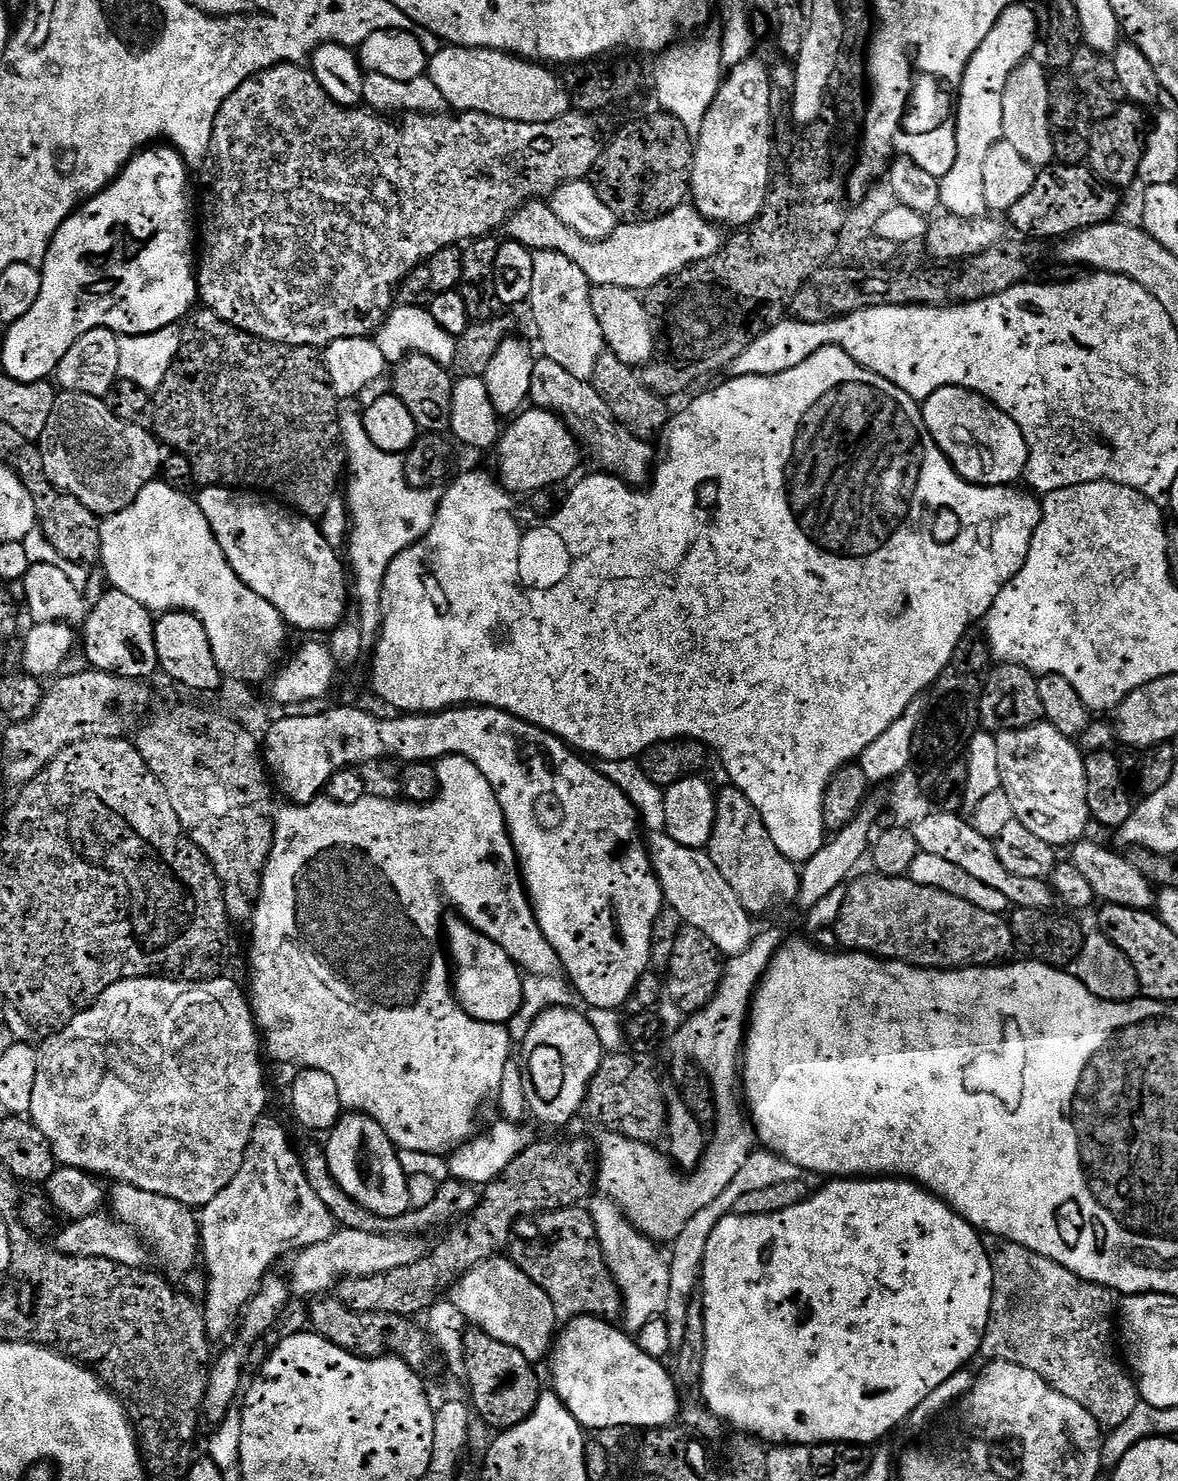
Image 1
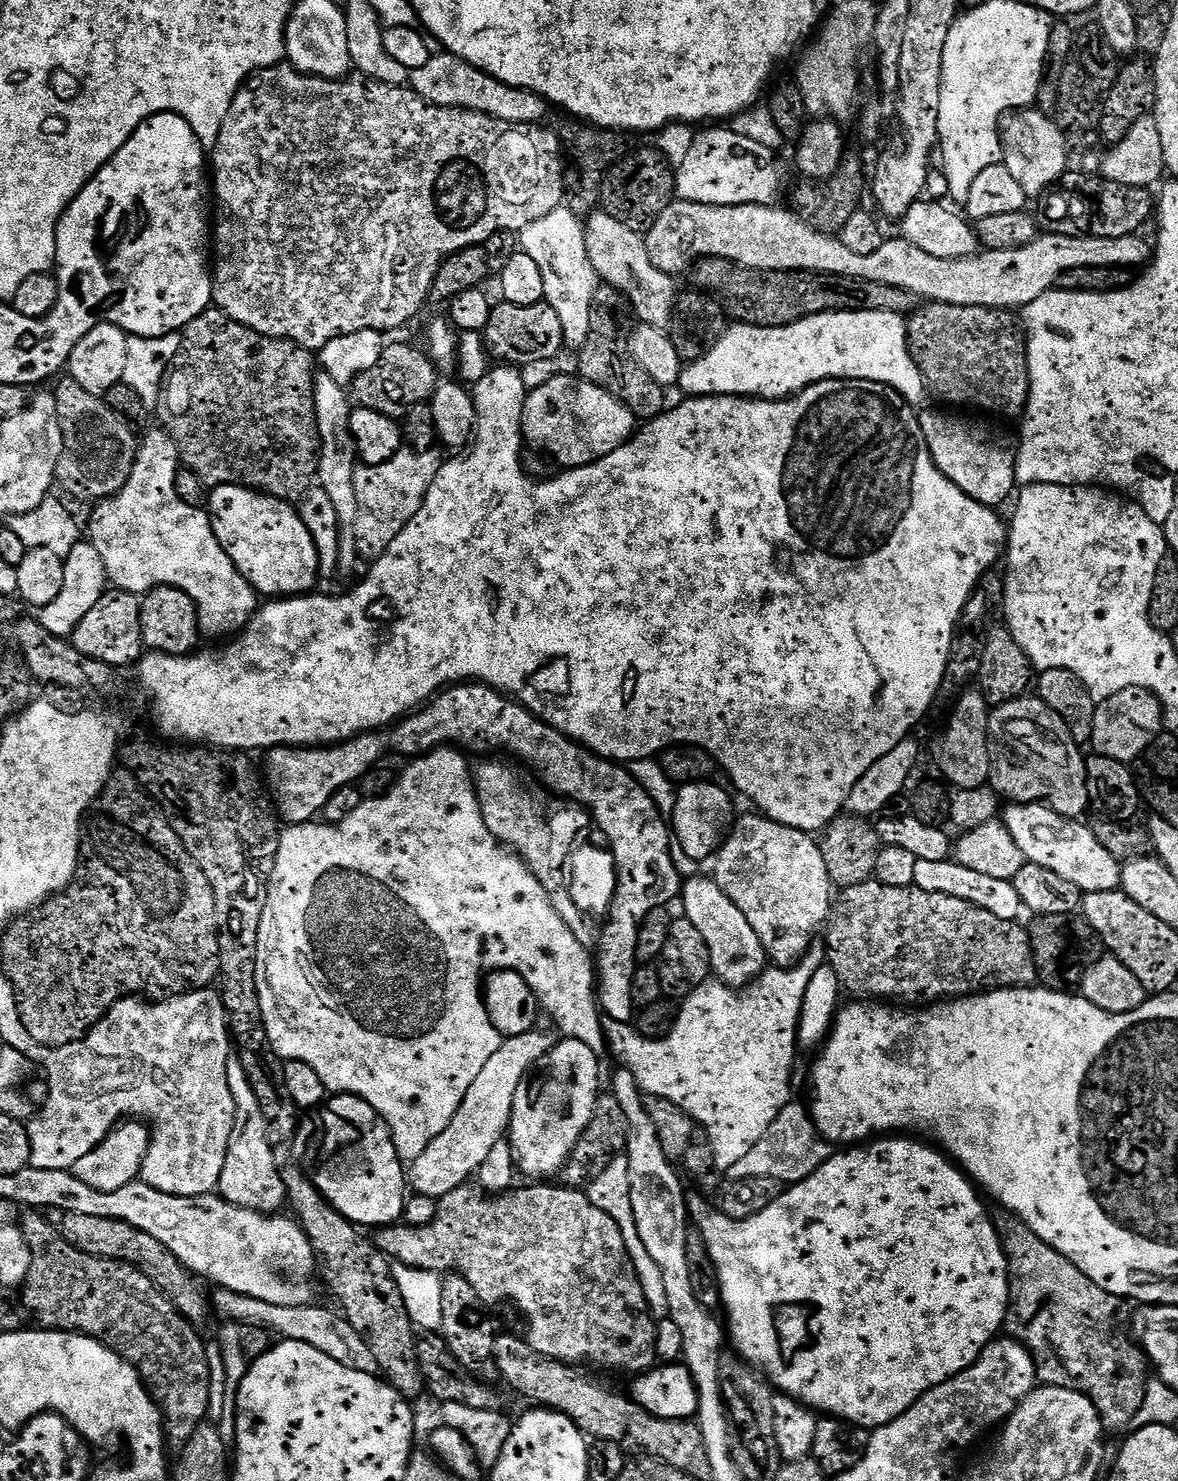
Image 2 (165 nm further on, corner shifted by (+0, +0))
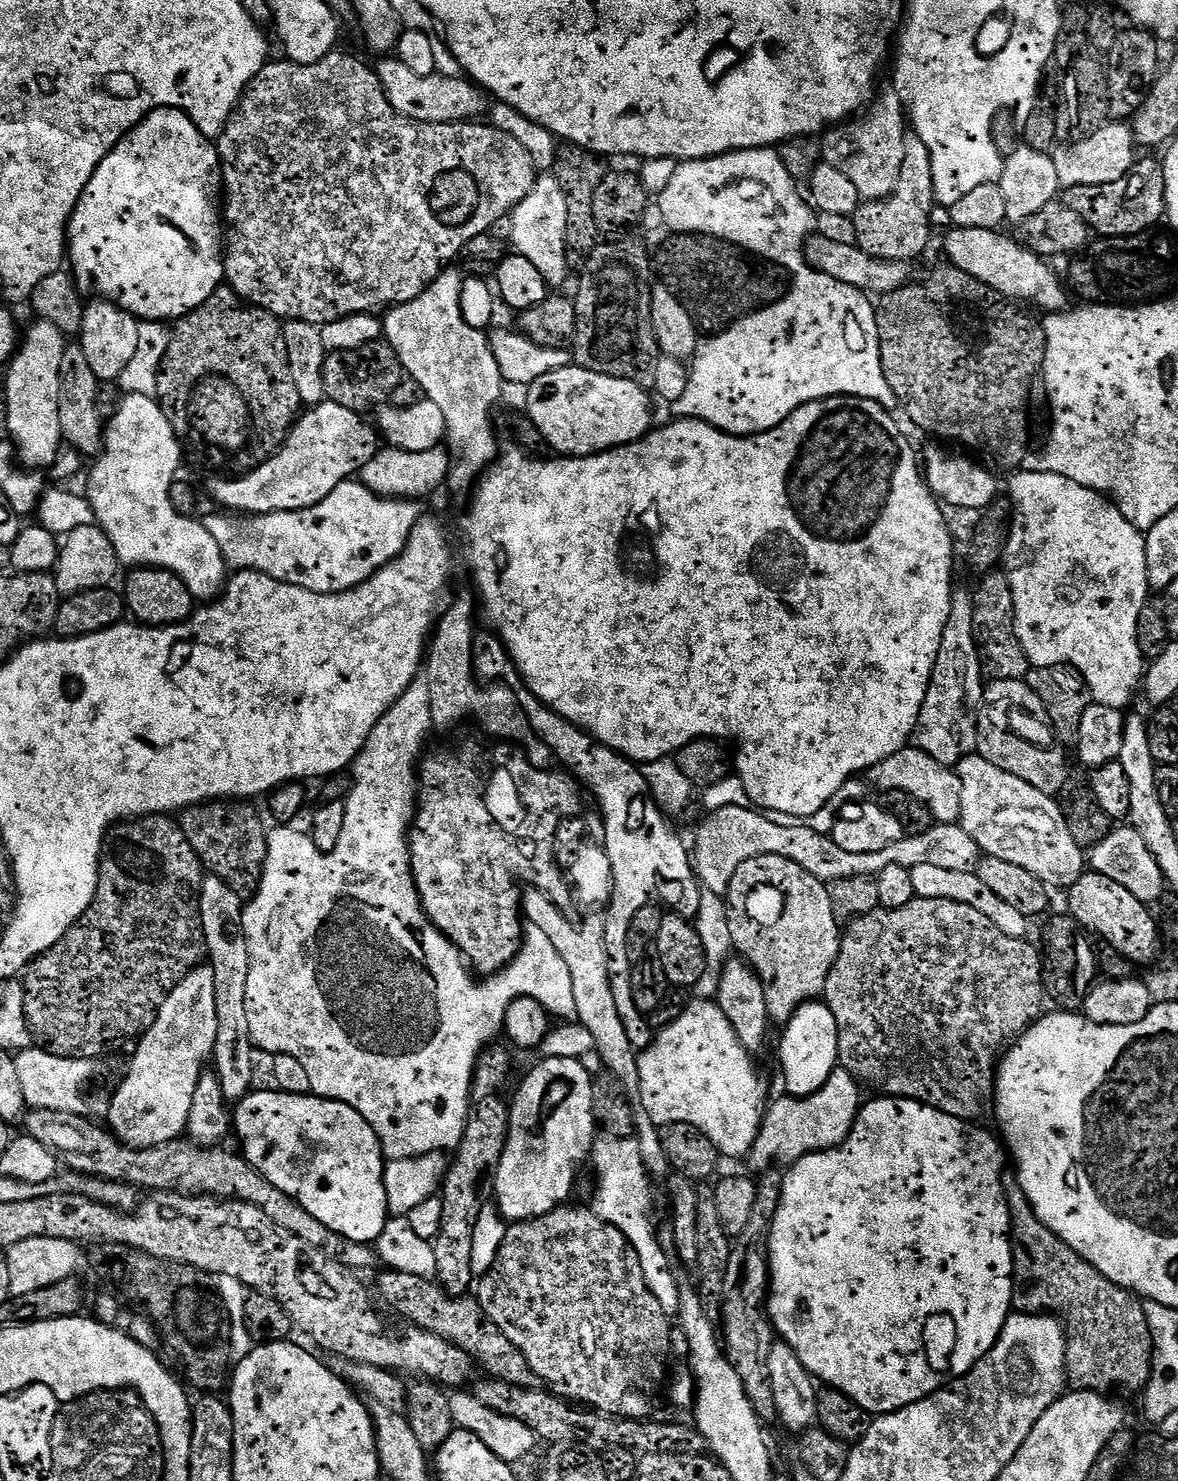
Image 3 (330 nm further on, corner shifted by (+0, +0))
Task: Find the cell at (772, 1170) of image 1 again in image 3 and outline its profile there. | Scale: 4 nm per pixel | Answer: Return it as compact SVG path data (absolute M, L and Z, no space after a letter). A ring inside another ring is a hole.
M836 1066L828 1081L814 1094L781 1094L777 1100L775 1097L767 1105L758 1138L746 1157L746 1163L753 1168L751 1171L763 1174L777 1166L794 1165L815 1152L840 1147L841 1142L852 1133L856 1115L862 1107L860 1092L862 1093L861 1085L852 1077L850 1070Z

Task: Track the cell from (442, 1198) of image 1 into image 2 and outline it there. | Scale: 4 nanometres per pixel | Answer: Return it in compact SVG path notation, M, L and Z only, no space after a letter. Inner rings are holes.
M469 1182L450 1190L450 1194L440 1197L436 1201L436 1213L426 1226L410 1226L403 1222L390 1224L379 1229L380 1232L374 1236L374 1243L389 1261L397 1264L406 1264L411 1268L421 1268L427 1272L439 1272L441 1274L456 1273L466 1278L470 1286L474 1286L478 1298L489 1306L504 1304L509 1300L522 1315L528 1316L528 1333L526 1339L529 1346L538 1350L538 1354L546 1354L546 1358L562 1360L565 1364L575 1365L576 1360L589 1360L608 1372L634 1372L641 1374L651 1371L657 1367L656 1359L656 1325L651 1312L648 1311L648 1303L642 1290L642 1282L634 1270L634 1262L628 1258L626 1242L622 1238L622 1230L618 1230L618 1222L606 1214L606 1210L598 1210L594 1202L590 1202L587 1191L578 1188L559 1186L555 1188L552 1182L536 1182L533 1188L520 1188L503 1192L500 1195L489 1195L475 1183Z

